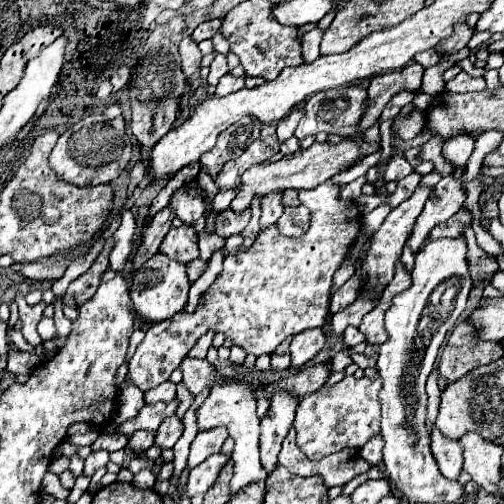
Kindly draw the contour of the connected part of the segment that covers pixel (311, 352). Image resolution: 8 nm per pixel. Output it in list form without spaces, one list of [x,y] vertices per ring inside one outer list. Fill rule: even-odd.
[[[321,328],[315,330],[305,330],[299,336],[293,336],[291,342],[291,368],[301,368],[303,364],[307,364],[311,358],[315,358],[321,348],[325,346],[325,336]]]

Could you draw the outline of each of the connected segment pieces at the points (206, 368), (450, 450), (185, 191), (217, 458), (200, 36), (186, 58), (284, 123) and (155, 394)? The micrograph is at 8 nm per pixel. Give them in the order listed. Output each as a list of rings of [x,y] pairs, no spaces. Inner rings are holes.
[[[183,358],[181,362],[183,370],[183,384],[189,388],[193,396],[201,394],[207,386],[215,386],[215,382],[223,382],[221,374],[211,366],[207,360],[193,360],[193,358]]]
[[[433,428],[431,434],[431,452],[439,464],[439,470],[445,478],[457,480],[461,466],[463,466],[463,450],[457,440],[445,438],[437,428]]]
[[[179,188],[171,200],[169,200],[169,208],[177,214],[177,218],[181,218],[185,224],[191,224],[193,220],[201,218],[205,212],[203,206],[203,198],[201,196],[191,196],[189,188]]]
[[[219,452],[219,454],[213,454],[211,458],[207,458],[205,462],[201,462],[199,466],[195,466],[187,476],[187,484],[185,484],[183,494],[187,498],[203,496],[211,488],[211,484],[215,482],[219,470],[225,466],[227,460],[229,460],[229,456]]]
[[[221,20],[203,22],[203,24],[199,24],[199,26],[193,30],[191,38],[193,38],[195,42],[201,42],[201,40],[205,40],[205,38],[213,38],[213,34],[215,34],[219,28],[221,28]]]
[[[183,38],[179,44],[179,54],[181,54],[181,70],[185,74],[185,78],[189,78],[201,64],[203,54],[199,52],[197,44],[191,38]]]
[[[297,108],[291,114],[287,114],[287,118],[281,118],[277,122],[277,136],[279,136],[279,140],[287,140],[287,138],[293,136],[293,132],[295,132],[301,116],[303,116],[303,110]]]
[[[171,380],[159,384],[157,388],[151,388],[145,392],[145,404],[155,404],[155,402],[171,402],[175,398],[175,384]]]

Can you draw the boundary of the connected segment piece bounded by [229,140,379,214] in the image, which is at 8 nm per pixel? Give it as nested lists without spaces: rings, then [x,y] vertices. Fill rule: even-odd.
[[[343,140],[341,144],[329,144],[329,142],[315,142],[313,146],[305,148],[305,150],[297,150],[295,154],[289,154],[289,156],[283,156],[281,160],[277,162],[263,162],[263,164],[255,164],[251,166],[249,170],[243,172],[243,178],[241,178],[241,186],[237,188],[237,196],[233,198],[229,210],[241,214],[243,210],[251,208],[251,202],[255,198],[263,198],[271,192],[283,192],[287,188],[295,188],[295,190],[301,190],[301,188],[315,188],[323,182],[327,182],[333,174],[349,168],[355,164],[355,160],[359,156],[367,156],[371,152],[379,150],[379,146],[371,146],[367,144],[365,140],[363,142],[353,142],[353,140]]]

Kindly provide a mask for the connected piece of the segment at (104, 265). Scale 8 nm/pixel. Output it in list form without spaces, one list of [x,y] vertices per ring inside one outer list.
[[[107,238],[107,242],[105,242],[101,254],[97,256],[97,260],[93,262],[93,266],[91,266],[83,276],[79,276],[77,280],[73,280],[73,282],[69,284],[67,294],[63,296],[63,304],[65,304],[65,306],[75,306],[75,308],[79,308],[79,306],[83,306],[83,302],[87,302],[87,300],[95,294],[97,286],[101,284],[101,280],[99,280],[101,274],[109,268],[111,244],[113,244],[113,240]]]

